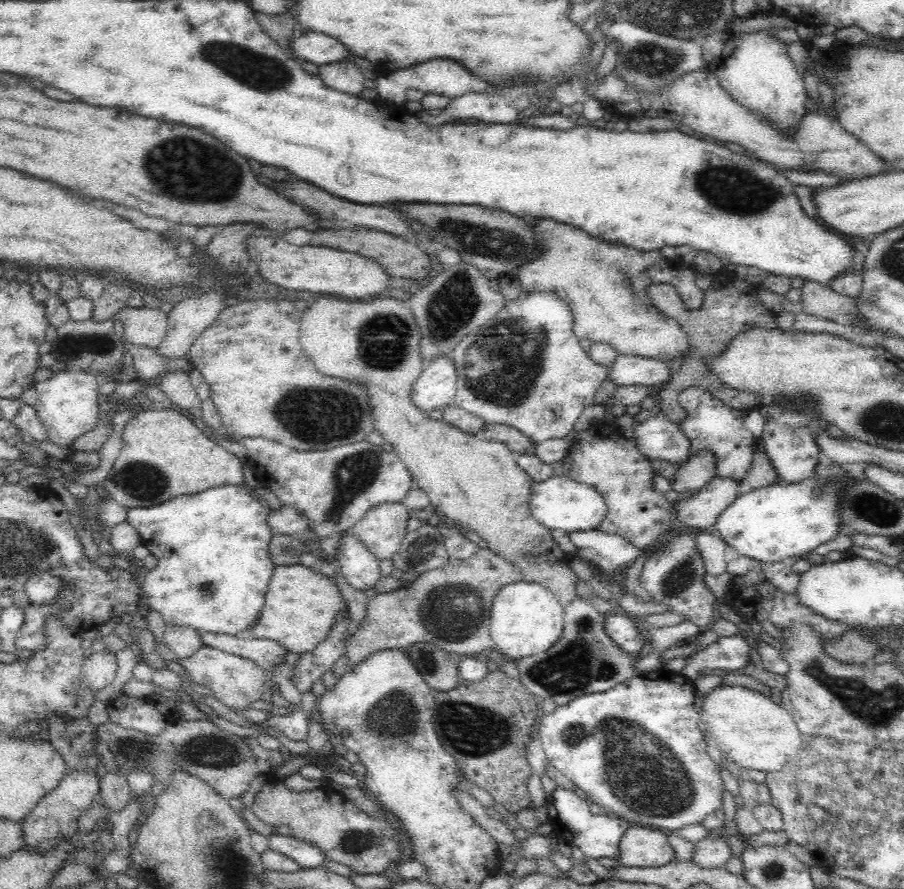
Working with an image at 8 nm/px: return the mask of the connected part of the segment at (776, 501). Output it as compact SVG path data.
M813 476L804 482L786 484L778 482L764 488L756 488L735 499L720 512L711 531L727 547L754 564L775 564L791 562L801 556L812 554L813 550L833 540L839 534L837 498L843 482L821 482Z

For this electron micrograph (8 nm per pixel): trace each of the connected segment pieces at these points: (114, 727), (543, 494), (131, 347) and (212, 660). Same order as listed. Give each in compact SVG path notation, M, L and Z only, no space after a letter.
M179 718L176 724L170 724L156 734L124 728L112 721L97 726L95 730L108 746L116 764L124 771L149 770L154 782L170 787L172 774L179 770L195 776L226 800L240 798L263 767L262 764L254 763L256 756L243 737L220 729L207 719L186 721Z
M565 474L533 482L527 505L530 517L536 518L536 522L550 531L559 530L564 533L596 529L606 516L603 496L591 486L575 482Z
M123 341L123 348L126 354L130 354L134 368L137 372L137 378L151 379L160 372L166 369L172 369L172 372L182 370L190 371L194 369L194 364L191 359L177 360L164 360L158 353L155 347L142 346Z
M202 646L193 656L182 659L180 664L190 673L194 682L209 686L214 696L230 709L249 708L250 702L260 700L264 696L268 672L242 656Z

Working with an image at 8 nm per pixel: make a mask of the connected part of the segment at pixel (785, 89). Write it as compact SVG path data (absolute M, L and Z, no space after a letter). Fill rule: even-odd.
M754 30L730 37L711 69L722 87L741 106L768 116L778 126L788 126L790 130L790 126L794 126L794 122L804 114L808 94L803 74L792 61L786 45L768 30Z

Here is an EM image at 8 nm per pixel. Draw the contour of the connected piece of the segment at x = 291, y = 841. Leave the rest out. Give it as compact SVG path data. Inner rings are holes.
M274 830L265 837L268 841L268 849L289 856L301 867L322 867L321 864L326 860L322 851L317 846L303 840L298 840L290 835L285 836Z

